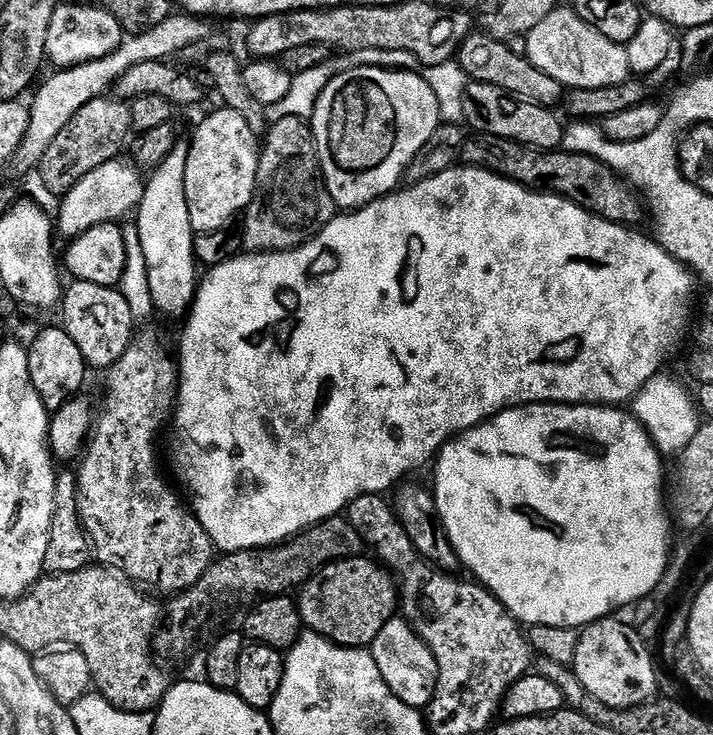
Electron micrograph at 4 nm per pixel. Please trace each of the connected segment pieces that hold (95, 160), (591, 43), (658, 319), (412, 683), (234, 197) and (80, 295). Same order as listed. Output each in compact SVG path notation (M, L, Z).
M101 98L86 102L66 126L62 126L62 134L50 142L46 154L38 169L38 177L44 183L48 192L53 192L56 198L67 195L76 183L81 182L86 174L102 166L103 163L117 159L128 140L133 135L131 126L131 110L125 101L119 98Z
M557 6L526 38L526 55L528 61L542 74L550 74L565 89L597 88L598 86L618 86L626 82L632 75L630 58L626 58L626 47L610 42L610 38L598 34L594 26L586 26L582 18L571 8Z
M457 166L447 168L442 174L434 178L426 178L422 182L411 186L401 187L390 196L384 196L365 208L357 208L347 214L337 214L331 222L312 240L292 248L288 252L249 252L233 256L232 259L222 262L217 268L209 268L203 273L199 281L196 297L192 300L192 307L186 313L183 321L184 333L180 336L178 344L178 363L180 365L180 390L176 394L176 406L170 421L172 428L172 468L180 479L179 487L188 491L187 499L190 501L192 513L198 518L202 530L206 530L213 545L221 553L250 550L251 548L274 548L283 544L285 540L292 539L300 532L330 520L333 516L341 515L348 505L362 495L387 493L387 488L395 489L404 479L407 472L420 468L424 463L431 461L439 453L445 443L453 436L465 432L467 428L474 428L483 424L485 420L503 412L505 408L514 408L526 404L602 404L605 406L624 406L633 400L661 371L660 368L672 356L672 351L684 340L688 332L688 315L692 312L692 280L693 273L685 264L679 264L667 250L656 243L651 235L642 236L635 227L615 224L603 220L593 212L579 208L574 202L564 199L563 196L553 196L546 192L538 192L531 188L524 188L512 180L502 178L498 174L488 172L485 168L470 168Z
M393 618L378 630L378 638L370 645L370 651L374 662L378 662L378 671L382 678L386 678L386 686L406 706L411 708L427 709L428 703L432 701L432 695L436 693L436 679L438 678L438 662L434 654L418 638L418 634L408 625L403 618Z
M223 106L217 107L217 112L212 112L200 125L196 128L192 140L188 144L188 157L186 158L186 206L190 206L190 222L192 223L193 233L213 232L214 230L222 230L231 225L231 220L241 215L247 209L248 204L252 200L253 194L256 192L256 179L258 178L258 166L260 165L261 145L258 143L258 137L254 134L254 130L250 130L250 126L242 118L242 114L238 114L232 108Z
M73 279L72 285L63 289L62 309L64 308L64 331L74 338L78 350L82 350L82 358L89 369L107 370L126 354L132 345L134 335L134 319L130 306L120 290L106 286L94 286L94 282Z

